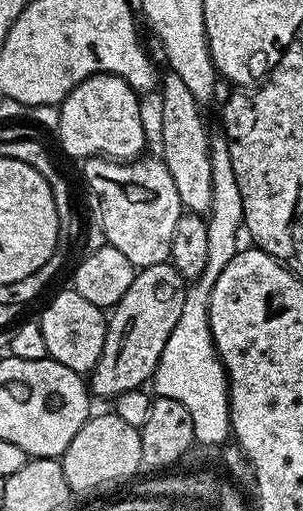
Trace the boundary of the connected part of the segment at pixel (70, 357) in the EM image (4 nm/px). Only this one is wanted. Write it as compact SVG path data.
M74 290L59 292L47 304L43 316L38 317L41 334L45 334L47 355L52 360L61 362L61 366L69 366L69 370L87 374L94 369L101 358L101 350L105 346L108 317L104 309L93 306L93 302L85 302L81 294Z

